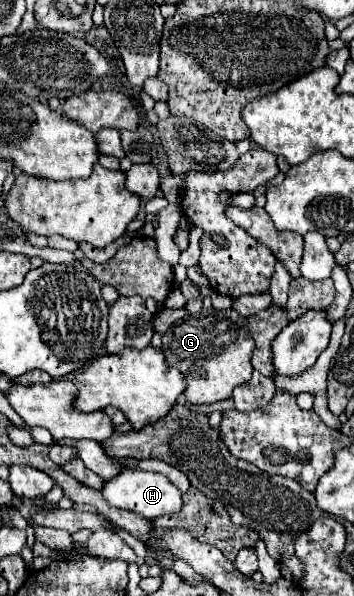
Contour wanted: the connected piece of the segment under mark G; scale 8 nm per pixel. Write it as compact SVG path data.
M203 310L201 314L187 314L187 318L181 318L181 322L175 322L165 334L163 334L163 352L165 360L169 366L177 368L185 378L187 378L187 390L185 398L191 404L211 404L219 402L231 396L233 388L249 382L253 366L251 366L251 356L253 356L253 338L247 328L247 318L237 314L235 310Z

